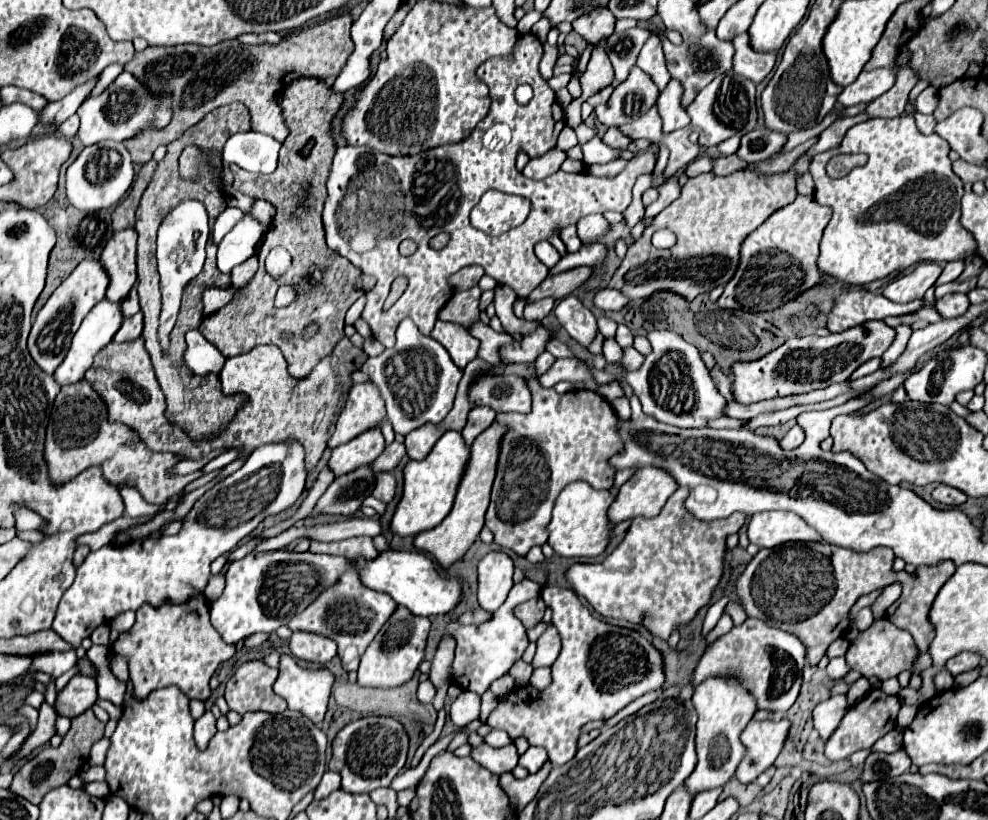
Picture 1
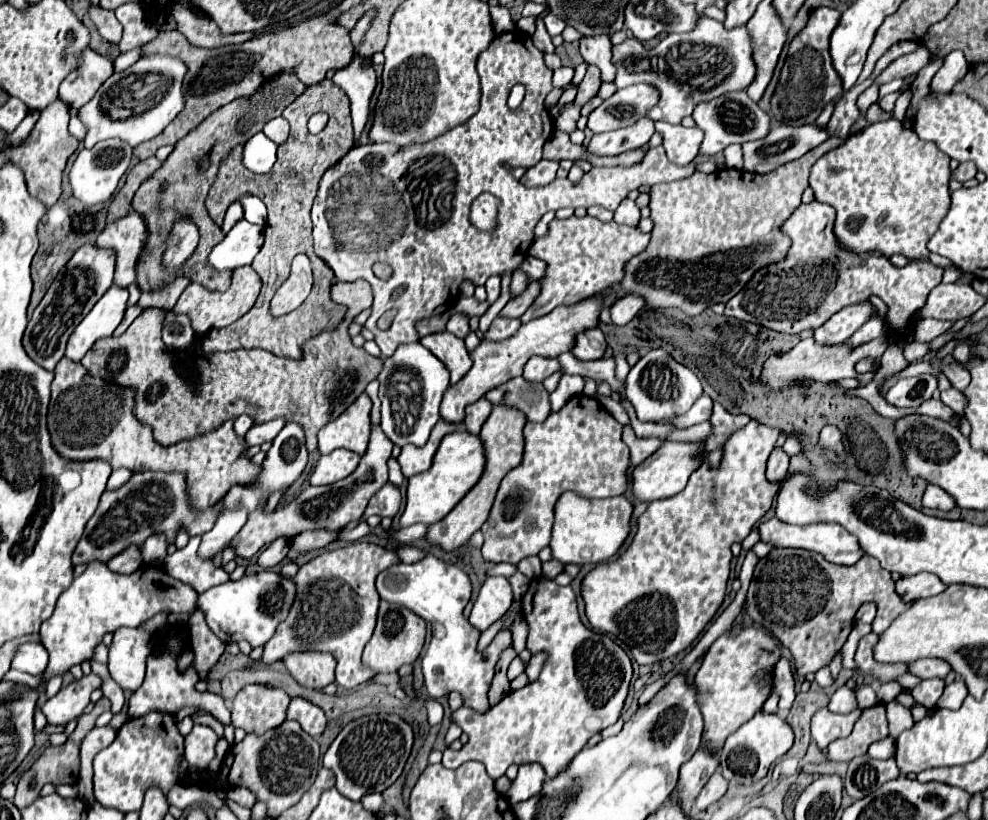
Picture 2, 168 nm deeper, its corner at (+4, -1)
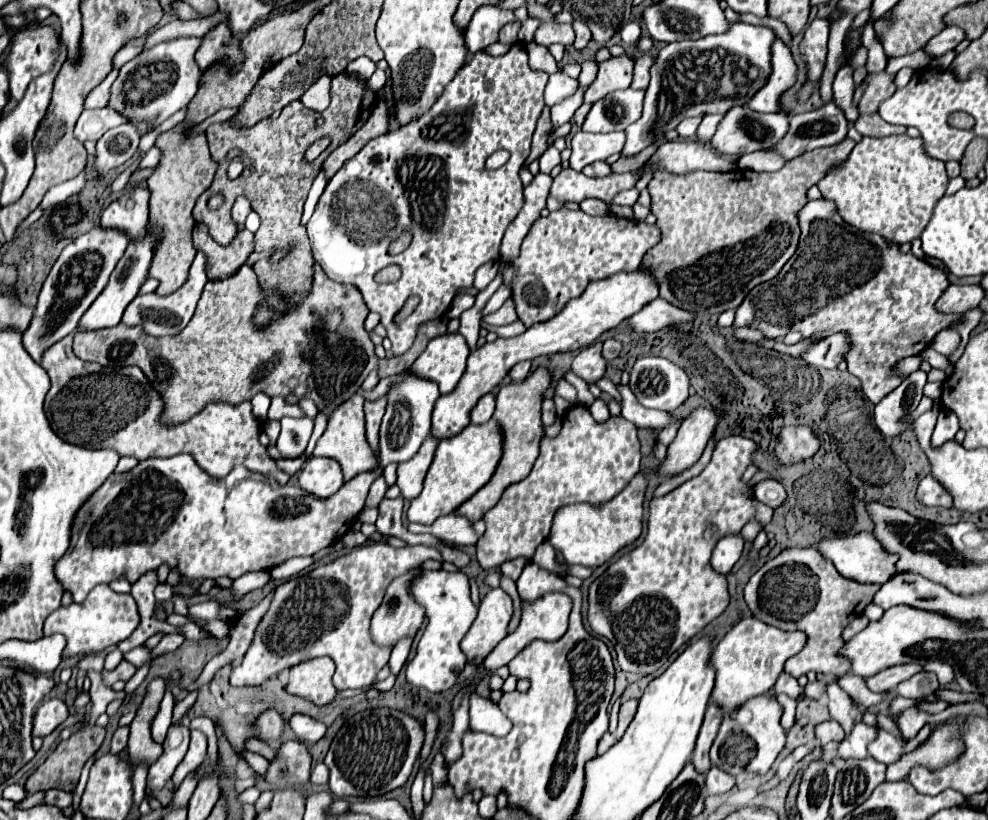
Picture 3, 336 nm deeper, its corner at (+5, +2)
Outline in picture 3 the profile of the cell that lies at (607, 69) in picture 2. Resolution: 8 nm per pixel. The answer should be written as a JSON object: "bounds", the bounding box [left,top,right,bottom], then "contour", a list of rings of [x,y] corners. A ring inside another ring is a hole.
{"bounds":[584,56,632,104],"contour":[[[610,56],[606,62],[598,64],[596,80],[586,88],[584,102],[594,104],[614,90],[628,88],[632,82],[632,62],[628,56]]]}

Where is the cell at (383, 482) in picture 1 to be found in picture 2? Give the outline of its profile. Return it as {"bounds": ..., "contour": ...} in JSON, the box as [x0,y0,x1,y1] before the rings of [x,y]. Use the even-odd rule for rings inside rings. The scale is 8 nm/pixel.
{"bounds":[365,483,401,519],"contour":[[[387,483],[385,487],[381,487],[373,499],[369,501],[367,509],[365,509],[365,517],[369,515],[379,515],[379,517],[389,517],[393,519],[397,515],[401,507],[401,493],[397,487],[393,487],[391,483]]]}

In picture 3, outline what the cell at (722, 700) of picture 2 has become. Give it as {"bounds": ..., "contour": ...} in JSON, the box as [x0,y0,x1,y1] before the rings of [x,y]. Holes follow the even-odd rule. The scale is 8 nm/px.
{"bounds":[710,616,808,716],"contour":[[[752,616],[740,620],[710,654],[710,668],[716,670],[716,686],[710,700],[714,704],[720,704],[720,708],[724,708],[724,714],[730,716],[740,704],[744,704],[744,700],[768,694],[768,690],[782,674],[784,662],[800,652],[806,640],[808,636],[804,636],[804,632],[784,632]]]}

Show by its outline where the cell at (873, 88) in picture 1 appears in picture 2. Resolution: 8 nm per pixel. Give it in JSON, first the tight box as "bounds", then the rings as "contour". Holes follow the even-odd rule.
{"bounds":[875,45,933,85],"contour":[[[919,45],[913,53],[895,59],[895,61],[893,61],[893,63],[891,63],[891,65],[877,77],[875,83],[883,85],[883,83],[893,81],[893,79],[901,79],[901,77],[915,75],[919,69],[923,69],[923,67],[931,61],[931,57],[933,57],[933,53],[931,53],[927,47]]]}

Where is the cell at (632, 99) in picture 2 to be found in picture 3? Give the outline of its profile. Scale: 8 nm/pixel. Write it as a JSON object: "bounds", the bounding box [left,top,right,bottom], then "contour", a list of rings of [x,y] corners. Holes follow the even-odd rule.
{"bounds":[582,88,646,132],"contour":[[[626,88],[604,96],[604,100],[598,100],[588,112],[582,130],[584,132],[626,130],[632,122],[640,118],[644,92],[646,90]]]}

